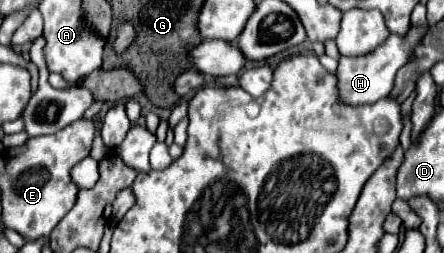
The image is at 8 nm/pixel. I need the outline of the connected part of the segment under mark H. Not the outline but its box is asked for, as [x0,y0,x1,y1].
[337,27,425,107]

